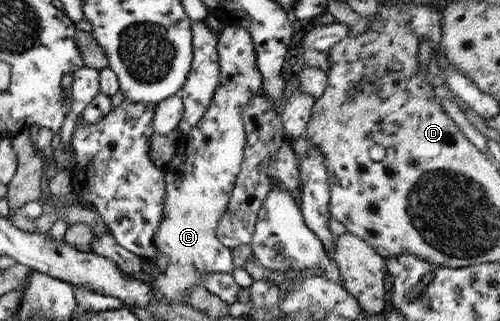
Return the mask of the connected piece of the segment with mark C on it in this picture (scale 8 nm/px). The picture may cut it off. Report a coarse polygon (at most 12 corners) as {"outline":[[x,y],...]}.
{"outline":[[224,24],[220,84],[160,168],[148,283],[186,303],[232,273],[214,229],[244,160],[242,107],[261,91],[251,36]]}

